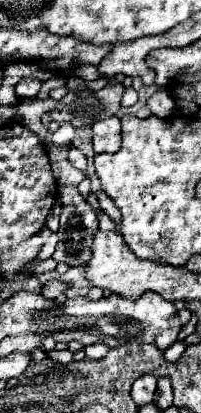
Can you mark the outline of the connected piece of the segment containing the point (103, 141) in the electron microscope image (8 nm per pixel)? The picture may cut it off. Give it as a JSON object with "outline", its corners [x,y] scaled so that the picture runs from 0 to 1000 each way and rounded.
{"outline":[[[582,281],[522,286],[522,291],[483,291],[463,300],[463,363],[473,373],[502,368],[582,368],[602,354],[602,295]]]}

